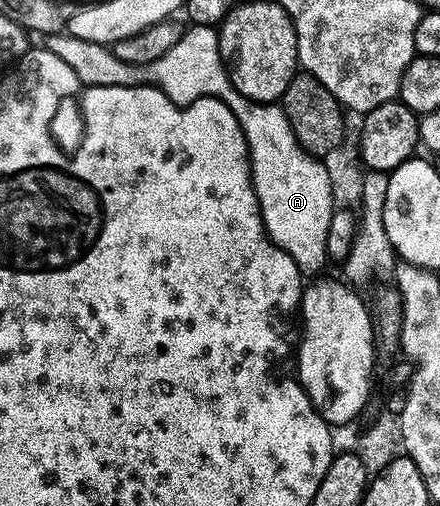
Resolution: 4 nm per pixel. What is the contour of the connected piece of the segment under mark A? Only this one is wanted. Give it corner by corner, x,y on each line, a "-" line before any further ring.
189,25
184,35
166,52
166,56
158,56
149,66
142,66
125,62
122,58
116,58
111,49
103,42
87,42
78,40
73,34
61,32
52,34
45,42
43,49
54,52
58,60
66,60
72,69
72,77
77,83
84,82
85,87
90,86
130,86
139,87
140,82
149,78
161,91
163,97
169,98
175,106
186,107
199,98
217,98
234,112
238,124
244,130
248,141
248,156
252,164
252,187
256,189
256,195
260,201
260,215
264,217
264,227
268,230
268,237
278,248
282,248
298,264
301,275
316,274
323,268
324,262
329,261
326,238
330,232
330,222
334,213
332,206
332,178
328,175
329,167
323,166
319,157
307,154
307,152
296,142
294,132
290,128
290,120
286,120
284,107
280,104
269,104
267,102
255,102
244,98
234,88
234,84
228,79
228,70
224,61
220,59
220,36
213,27

